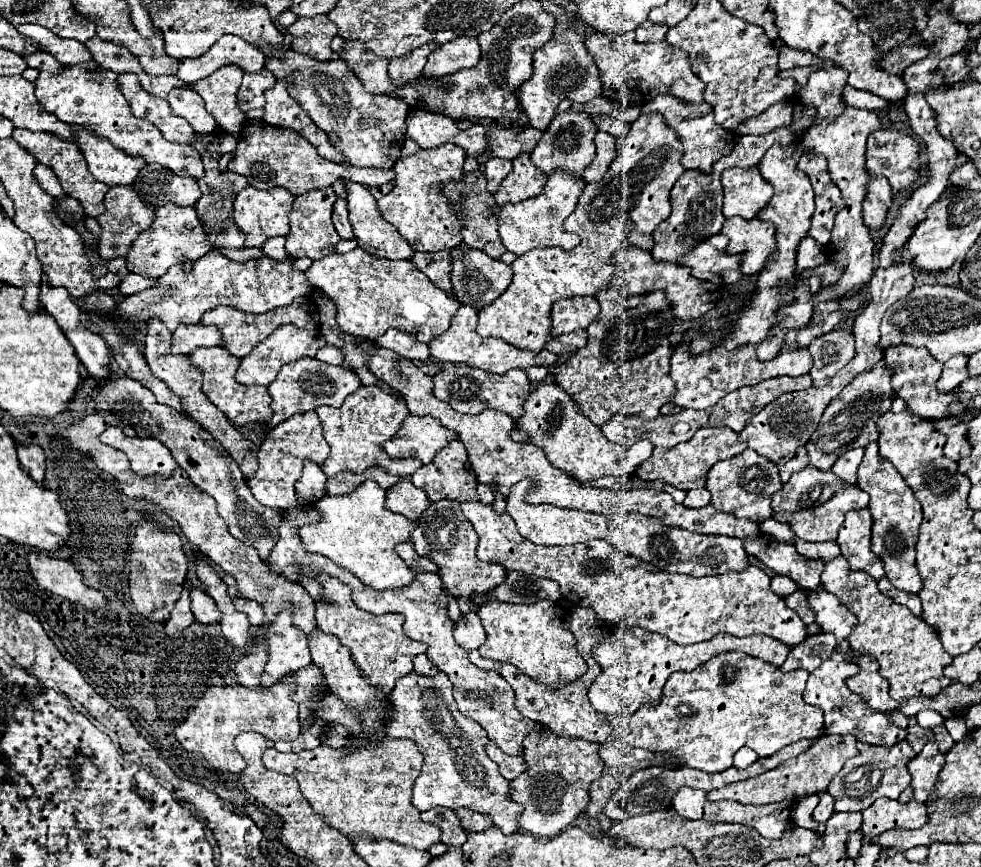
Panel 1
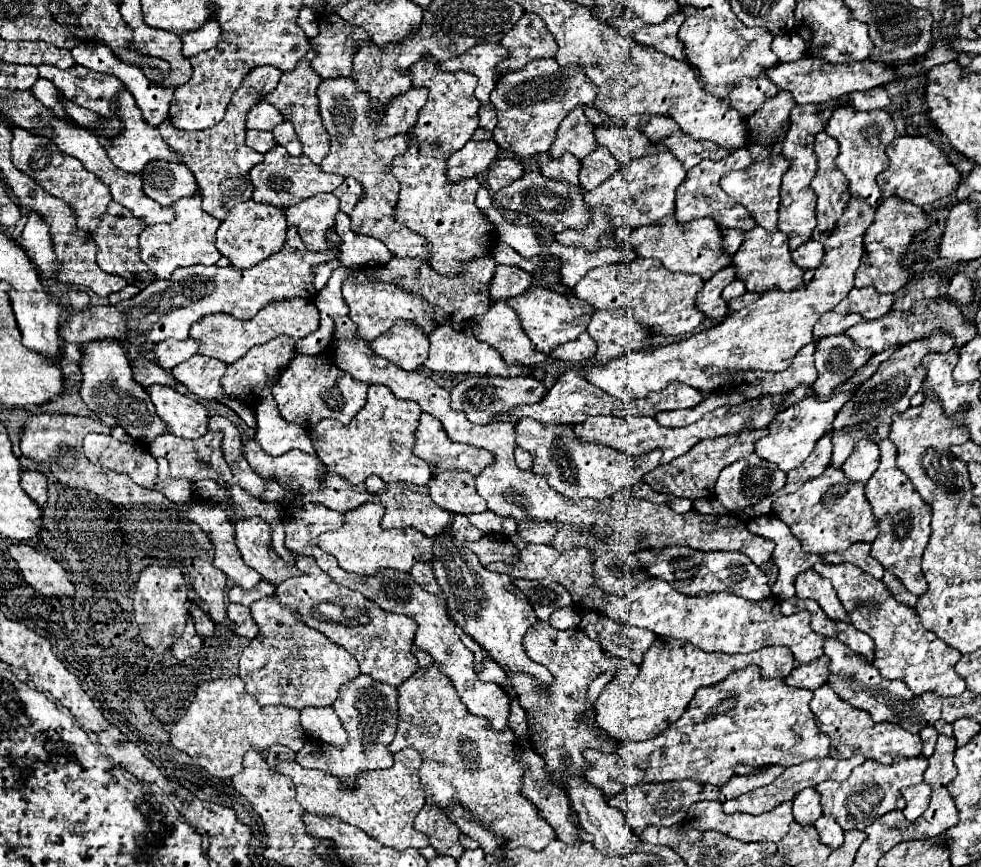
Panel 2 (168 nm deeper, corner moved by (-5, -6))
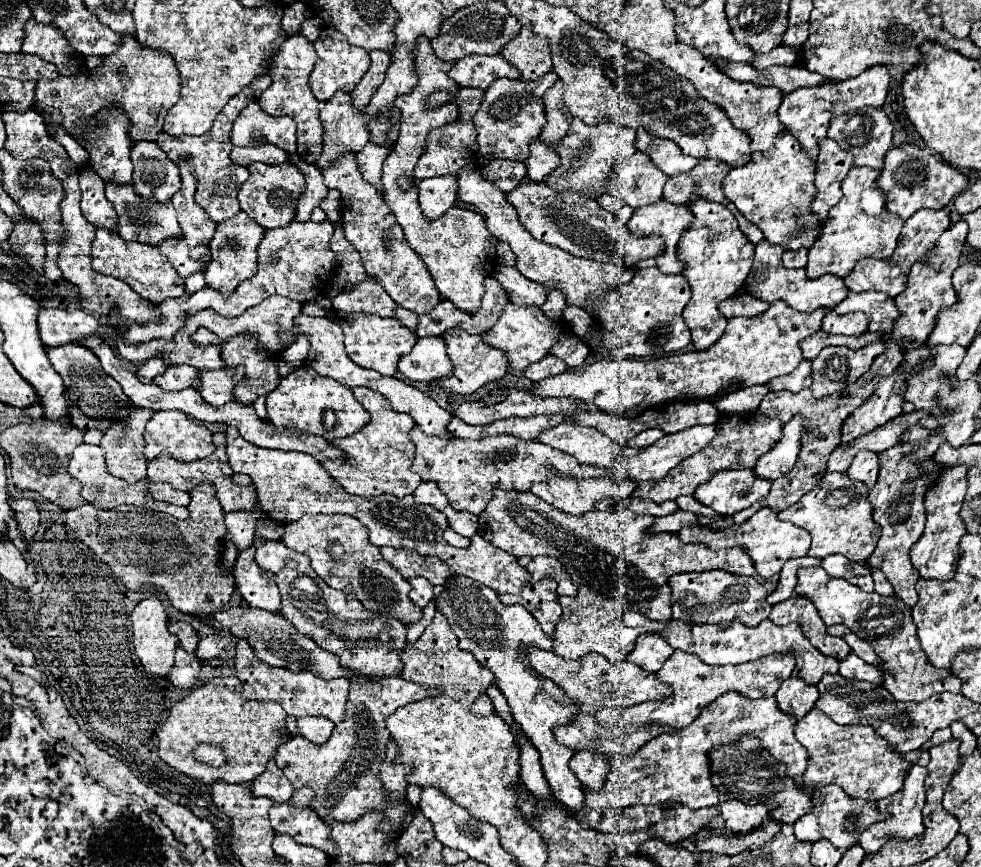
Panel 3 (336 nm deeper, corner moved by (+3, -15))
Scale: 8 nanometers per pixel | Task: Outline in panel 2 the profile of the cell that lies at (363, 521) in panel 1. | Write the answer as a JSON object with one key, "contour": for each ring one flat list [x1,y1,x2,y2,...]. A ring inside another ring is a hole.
{"contour":[[377,501,363,503,361,507,345,513,345,523,339,531,319,535,317,545,329,555,337,557,341,569,349,573,365,575,365,577,373,577,381,569,395,569,395,571,407,573,417,561,425,561,425,563,433,561,433,539,431,537,421,535,417,529,407,529,407,527,405,529,383,529,381,515,385,515,385,509,381,507,381,503]]}

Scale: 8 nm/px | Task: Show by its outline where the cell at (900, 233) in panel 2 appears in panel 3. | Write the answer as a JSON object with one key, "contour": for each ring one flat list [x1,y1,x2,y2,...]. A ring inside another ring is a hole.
{"contour":[[919,210,919,212,915,212,909,220,905,220,905,226,901,230,901,236,899,236,899,242,897,242,893,256,887,260,873,260,873,258,859,260,857,266,853,268,853,272,845,278,847,288,851,292,877,290,877,292,885,292,889,296,901,294,905,290,905,284,907,284,909,268,915,264,915,260,929,258,929,252,933,250,937,236,941,236,941,232,945,232,949,226,951,226,951,220,949,220,949,214,945,210]]}

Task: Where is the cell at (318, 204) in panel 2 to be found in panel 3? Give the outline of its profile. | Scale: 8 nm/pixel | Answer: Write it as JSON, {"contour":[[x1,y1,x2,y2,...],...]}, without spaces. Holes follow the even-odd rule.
{"contour":[[291,154,291,156,289,156,289,162,293,162,293,164,303,172,305,182,307,182,307,190,305,190,303,196,299,198,297,216,295,216,295,220,305,222,305,220,311,218,313,208,319,206,321,200,325,198,327,188,325,188,325,182,323,182,323,174,321,174,313,164,305,164,297,154]]}

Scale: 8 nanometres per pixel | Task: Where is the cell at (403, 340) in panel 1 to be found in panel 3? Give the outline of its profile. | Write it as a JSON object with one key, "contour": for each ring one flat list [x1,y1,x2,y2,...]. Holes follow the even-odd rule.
{"contour":[[329,310,325,314,329,320,339,324,345,334,345,352,347,356,361,368,371,368,385,376,397,374,397,362,405,352,411,352,411,348,417,342,417,336,403,328,395,318,383,318,379,314,365,314,365,312,351,312,345,314,341,310]]}

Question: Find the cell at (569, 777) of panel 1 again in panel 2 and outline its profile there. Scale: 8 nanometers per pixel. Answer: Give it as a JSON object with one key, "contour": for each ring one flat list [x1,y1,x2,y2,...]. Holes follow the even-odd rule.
{"contour":[[537,621,529,627,529,631,523,637,523,649,527,657,543,667,547,667,553,675,553,681,547,687,541,687,537,679,525,673,507,671,511,685,519,693,519,703,527,713,527,727,529,727,529,745,541,759,545,761,545,767,549,771,549,779,557,783,563,791,567,791,567,781,571,777,585,777,591,763,583,757,585,749,595,749,604,753,613,753,618,748,618,742,611,739,597,737,597,729,593,725,587,725,581,721,581,715,587,709,585,693,589,683,601,675,601,673,613,673,619,677,619,681,625,681,625,687,631,685,637,677,637,665,633,669,633,663,621,661,615,657,609,657,601,651,601,647,591,641,585,633,579,629,569,631,557,631,551,627,549,621]]}

